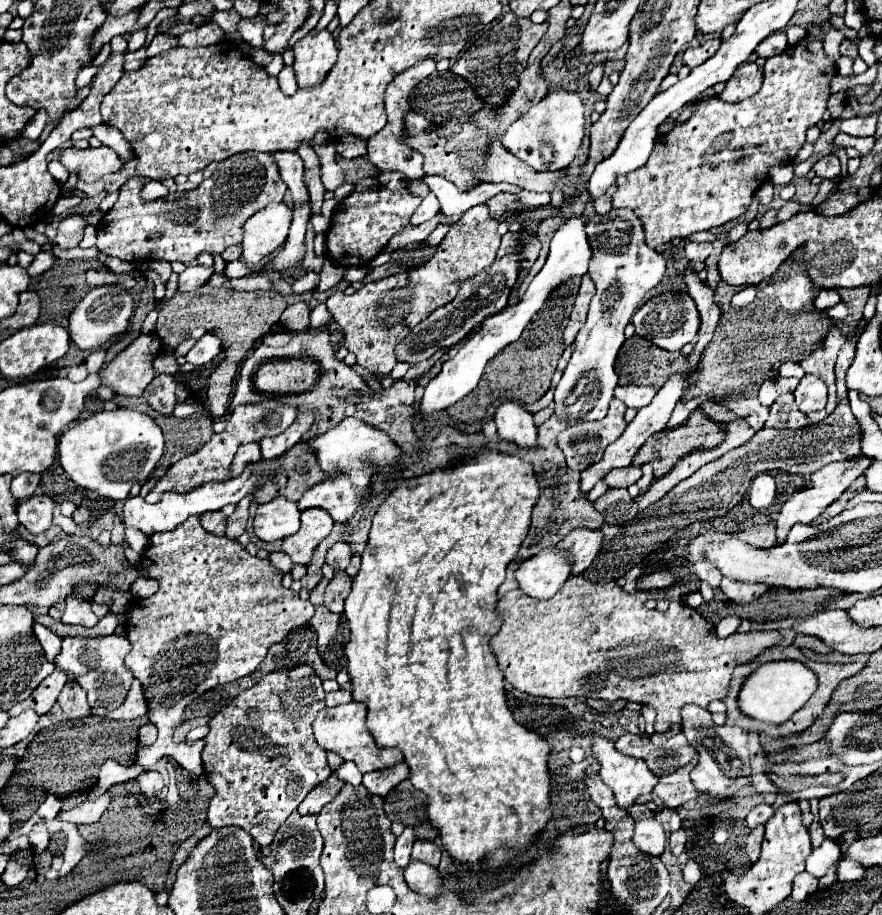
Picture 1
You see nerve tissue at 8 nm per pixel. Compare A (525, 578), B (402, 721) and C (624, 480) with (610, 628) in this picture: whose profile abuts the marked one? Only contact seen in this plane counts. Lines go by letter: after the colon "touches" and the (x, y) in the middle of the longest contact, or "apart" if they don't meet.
A: touches (543, 599)
B: touches (492, 636)
C: apart

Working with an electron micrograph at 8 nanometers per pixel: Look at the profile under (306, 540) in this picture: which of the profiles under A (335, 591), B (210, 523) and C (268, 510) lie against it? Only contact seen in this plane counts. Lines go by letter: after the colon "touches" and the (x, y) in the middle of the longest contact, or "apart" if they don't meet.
A: apart
B: apart
C: touches (297, 529)

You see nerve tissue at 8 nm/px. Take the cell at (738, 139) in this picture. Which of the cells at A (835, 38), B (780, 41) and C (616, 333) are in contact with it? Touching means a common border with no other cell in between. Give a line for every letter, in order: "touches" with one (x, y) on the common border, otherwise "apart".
A: touches (826, 54)
B: touches (776, 54)
C: touches (640, 223)

